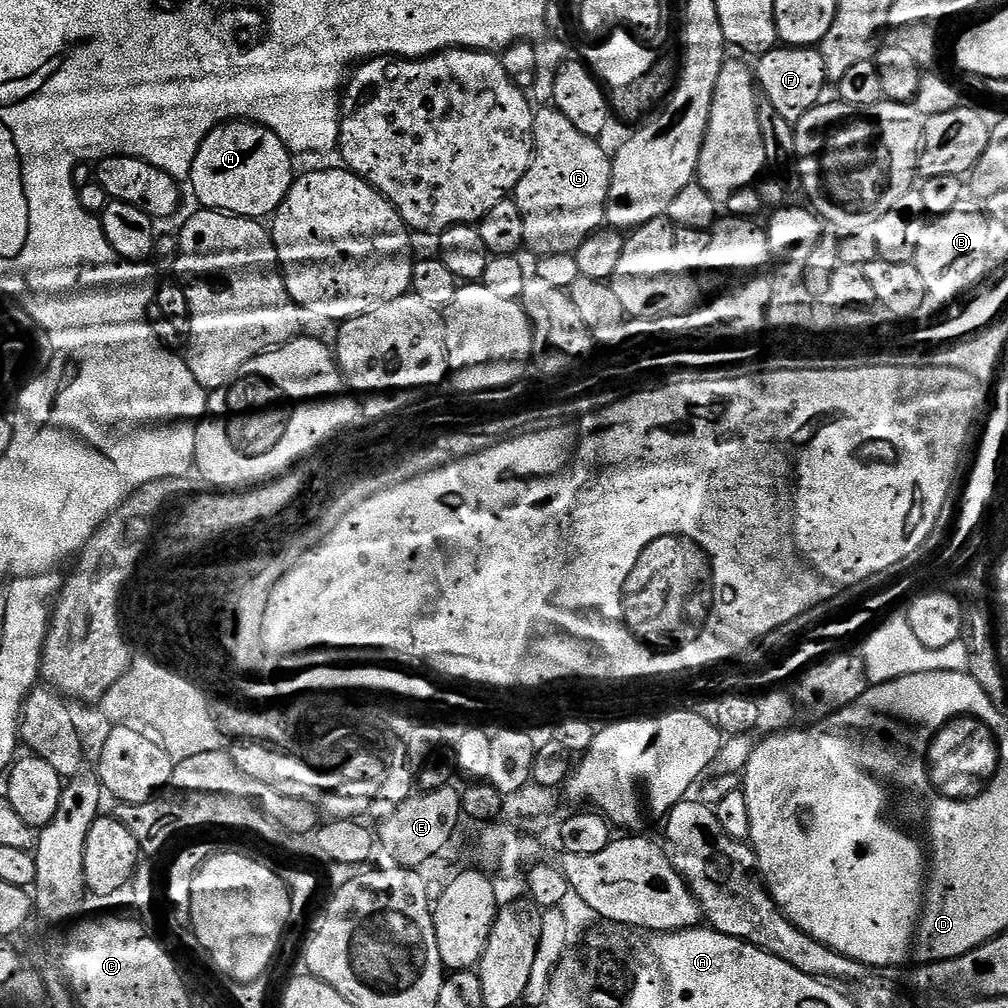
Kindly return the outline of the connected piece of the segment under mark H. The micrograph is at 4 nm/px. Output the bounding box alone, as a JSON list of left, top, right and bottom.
[190,124,293,217]

